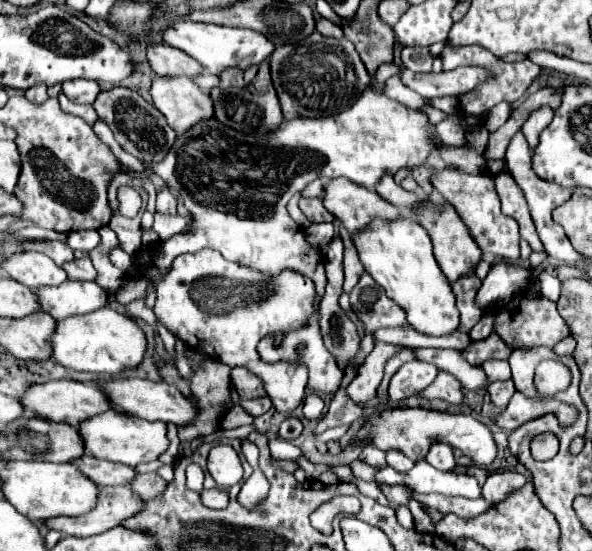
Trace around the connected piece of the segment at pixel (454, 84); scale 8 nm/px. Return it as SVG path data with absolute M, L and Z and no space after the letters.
M461 66L455 68L453 72L429 72L429 74L419 74L411 72L407 68L401 68L399 78L401 82L421 94L423 98L435 98L435 96L459 96L461 92L473 90L477 84L487 80L487 72L481 68L473 66Z

